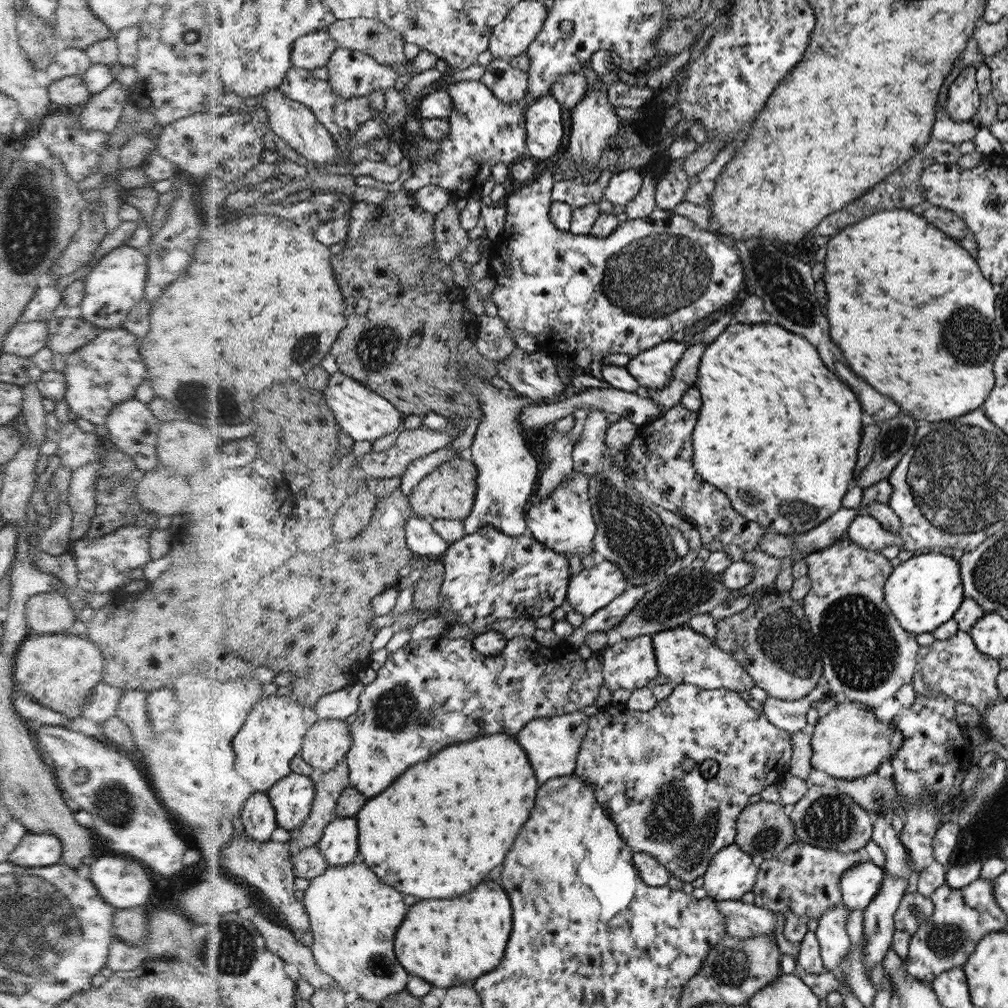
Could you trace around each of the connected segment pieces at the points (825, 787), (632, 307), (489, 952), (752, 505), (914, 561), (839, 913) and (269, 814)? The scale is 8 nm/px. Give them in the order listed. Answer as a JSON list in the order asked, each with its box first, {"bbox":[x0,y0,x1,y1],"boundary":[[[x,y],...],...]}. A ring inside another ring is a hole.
[{"bbox":[790,783,872,854],"boundary":[[[810,783],[806,794],[790,808],[798,841],[842,854],[858,851],[871,840],[872,815],[835,785]]]},{"bbox":[488,165,744,360],"boundary":[[[552,165],[538,170],[538,174],[532,179],[532,182],[519,187],[516,191],[507,194],[502,204],[506,209],[505,225],[501,236],[496,240],[496,253],[492,257],[492,264],[488,269],[488,276],[496,281],[495,288],[491,291],[491,301],[497,306],[499,316],[508,329],[522,328],[526,330],[530,336],[534,336],[538,341],[541,354],[551,356],[564,356],[568,354],[571,360],[576,358],[576,352],[583,348],[589,348],[592,354],[603,354],[612,352],[616,354],[630,354],[636,356],[644,350],[651,349],[660,343],[672,340],[672,336],[676,334],[676,330],[684,330],[686,326],[690,326],[694,322],[702,320],[711,312],[720,310],[722,306],[726,306],[730,300],[736,298],[736,294],[742,288],[744,282],[744,274],[742,274],[742,259],[738,258],[738,254],[724,244],[724,238],[720,235],[705,229],[700,229],[694,221],[687,217],[671,213],[662,209],[654,209],[649,216],[640,219],[627,219],[619,224],[614,232],[608,236],[598,237],[594,234],[572,234],[570,231],[560,230],[559,227],[551,221],[550,204],[552,186],[554,186],[554,167]]]},{"bbox":[397,882,512,990],"boundary":[[[482,882],[460,898],[422,900],[400,928],[397,955],[410,974],[436,984],[436,990],[450,990],[498,968],[512,933],[512,914],[508,894],[494,882]]]},{"bbox":[692,322,862,536],"boundary":[[[733,322],[709,344],[698,365],[698,384],[695,385],[702,394],[702,408],[698,410],[698,420],[692,432],[693,465],[696,472],[710,484],[719,487],[732,500],[736,511],[752,522],[776,533],[799,536],[815,529],[821,522],[826,521],[832,514],[838,513],[842,507],[842,498],[848,492],[848,484],[856,477],[854,466],[858,468],[859,458],[856,450],[862,440],[862,408],[858,404],[856,394],[842,384],[834,372],[830,372],[816,348],[808,344],[806,338],[784,330],[782,326],[770,324],[740,324]]]},{"bbox":[885,551,965,635],"boundary":[[[921,551],[895,567],[885,586],[886,603],[901,625],[916,635],[931,633],[954,618],[965,593],[961,567],[951,554]]]},{"bbox":[816,903,852,973],"boundary":[[[841,903],[833,906],[818,921],[816,937],[819,942],[820,956],[825,971],[837,973],[843,958],[851,950],[846,924],[852,908],[842,906]]]},{"bbox":[239,791,279,842],"boundary":[[[256,791],[248,799],[239,827],[258,842],[270,842],[279,826],[278,811],[269,793]]]}]

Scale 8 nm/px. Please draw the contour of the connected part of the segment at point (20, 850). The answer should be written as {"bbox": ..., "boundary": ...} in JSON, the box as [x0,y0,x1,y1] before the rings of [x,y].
{"bbox":[8,833,63,866],"boundary":[[[28,833],[10,853],[8,862],[19,866],[50,866],[62,860],[63,843],[50,833]]]}

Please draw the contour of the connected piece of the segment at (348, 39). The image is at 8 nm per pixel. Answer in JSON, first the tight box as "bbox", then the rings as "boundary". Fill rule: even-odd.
{"bbox":[328,19,409,66],"boundary":[[[380,19],[338,20],[328,30],[339,42],[339,48],[361,50],[386,66],[401,66],[409,61],[402,33],[396,33]]]}

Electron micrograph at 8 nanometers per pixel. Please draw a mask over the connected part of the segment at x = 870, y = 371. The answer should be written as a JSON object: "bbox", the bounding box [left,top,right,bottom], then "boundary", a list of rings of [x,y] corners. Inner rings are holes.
{"bbox":[823,210,1005,423],"boundary":[[[884,210],[884,212],[864,218],[862,222],[848,226],[846,230],[830,238],[827,250],[826,260],[824,260],[826,272],[824,272],[823,280],[828,290],[828,306],[826,306],[828,314],[826,316],[830,320],[830,336],[838,344],[838,348],[844,352],[848,364],[852,364],[852,370],[858,376],[862,376],[880,394],[890,396],[896,404],[900,404],[900,408],[908,410],[910,416],[928,423],[961,417],[960,414],[971,413],[970,410],[980,408],[980,404],[988,400],[990,390],[994,386],[992,366],[1000,349],[1005,345],[995,318],[997,296],[992,290],[991,279],[985,277],[976,258],[972,257],[959,241],[936,230],[934,226],[930,226],[923,215],[912,213],[910,210]]]}

